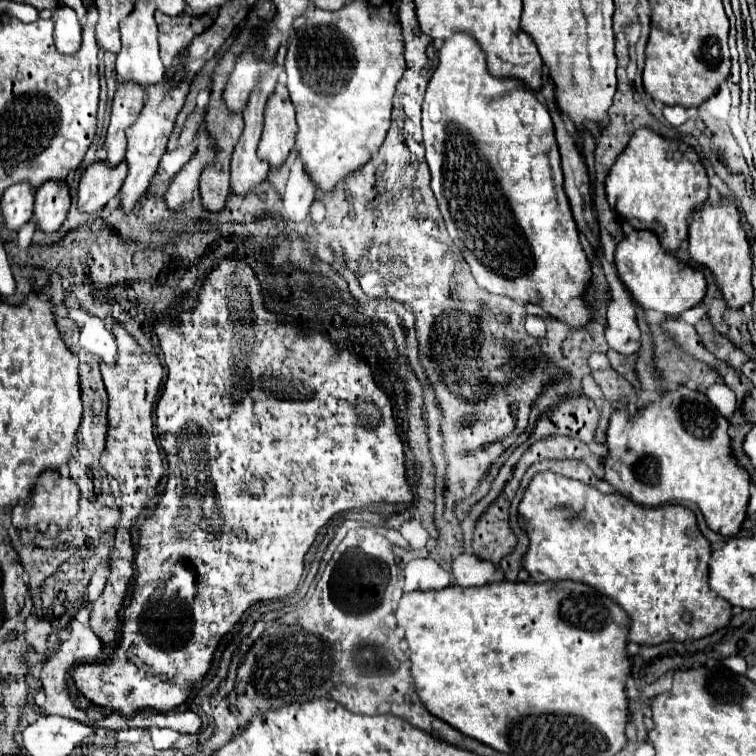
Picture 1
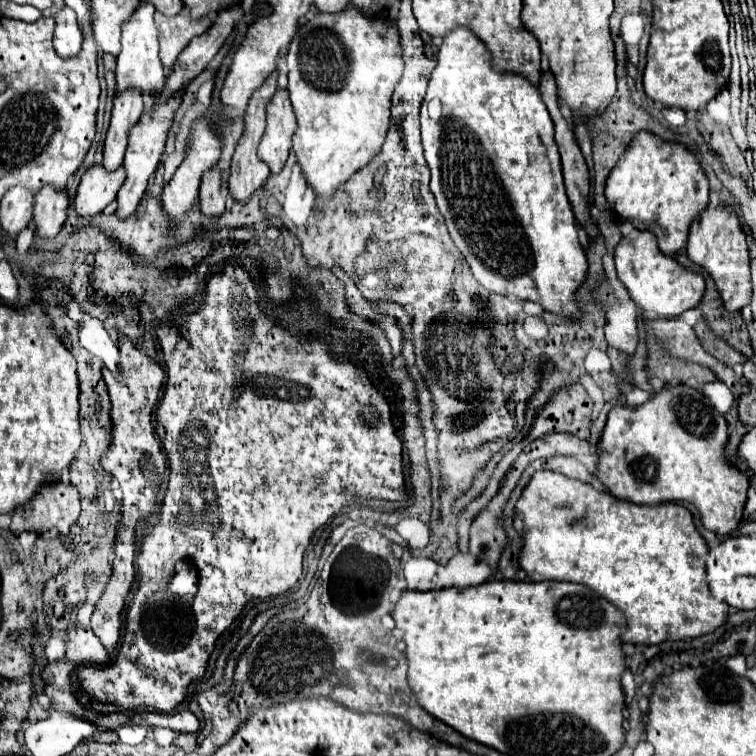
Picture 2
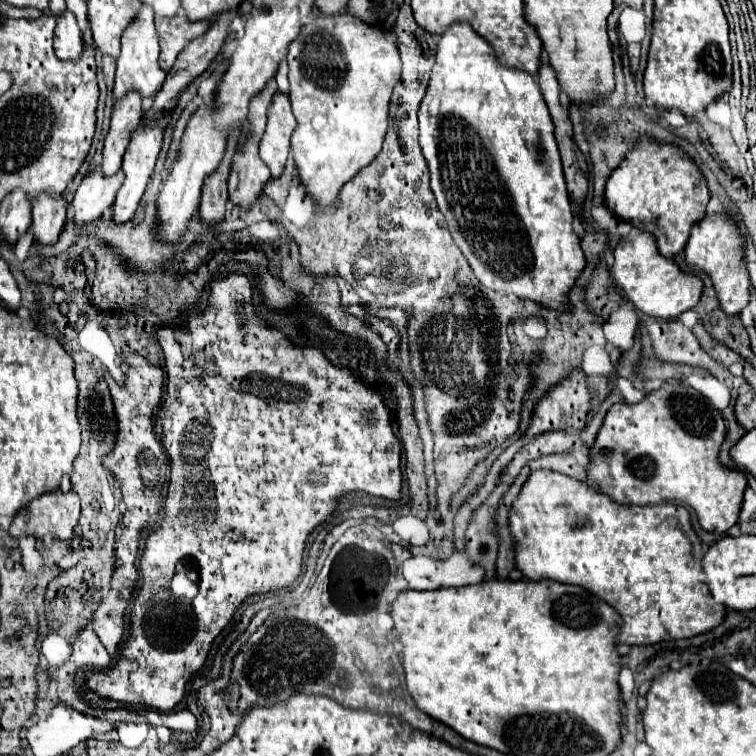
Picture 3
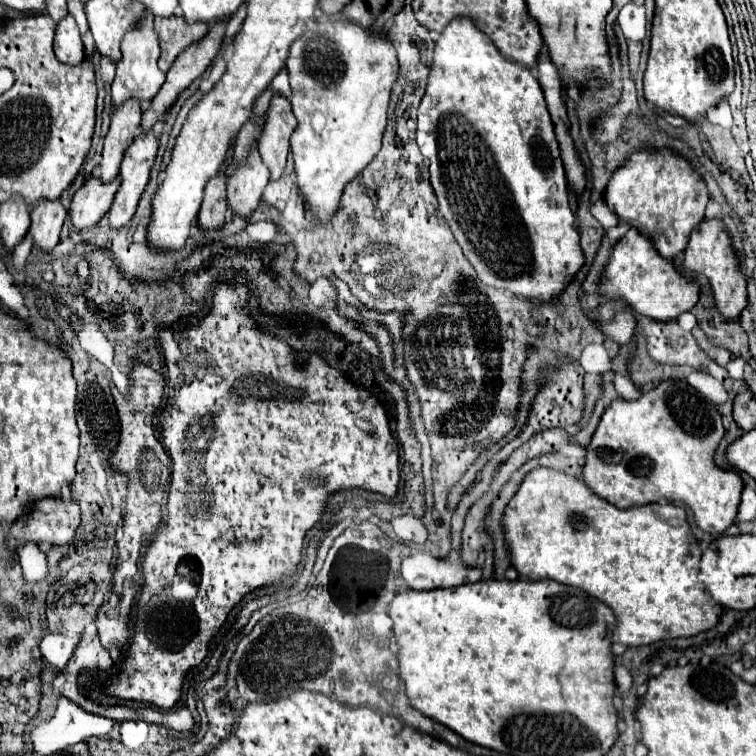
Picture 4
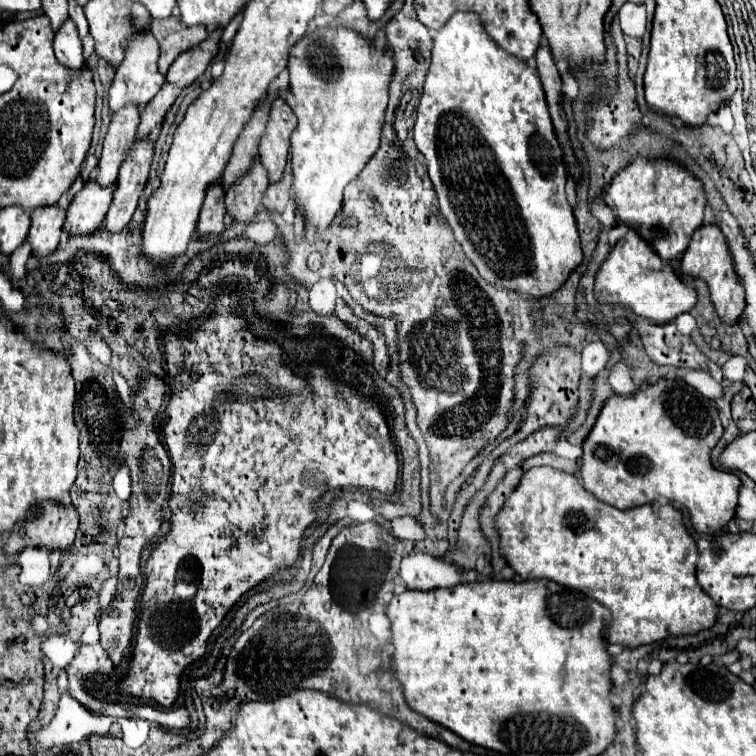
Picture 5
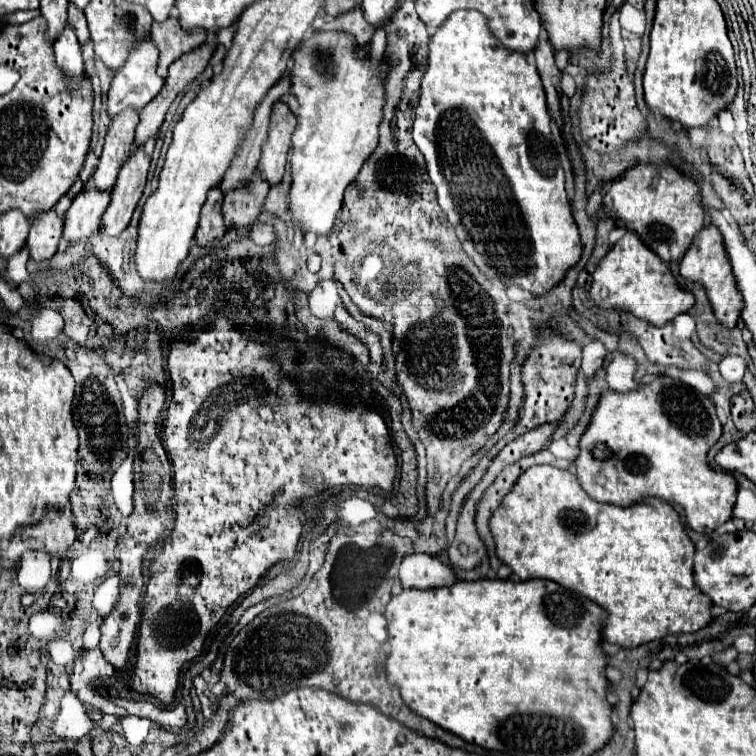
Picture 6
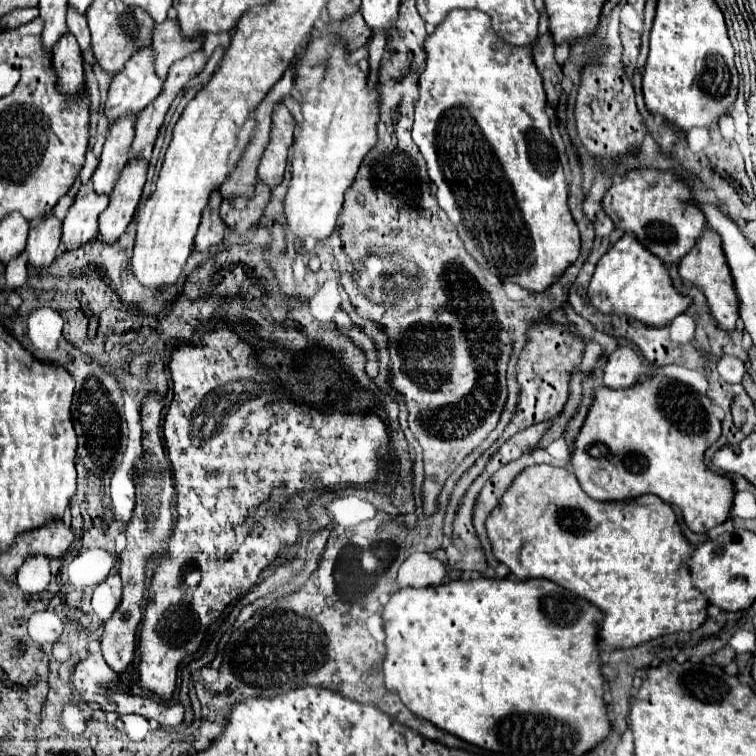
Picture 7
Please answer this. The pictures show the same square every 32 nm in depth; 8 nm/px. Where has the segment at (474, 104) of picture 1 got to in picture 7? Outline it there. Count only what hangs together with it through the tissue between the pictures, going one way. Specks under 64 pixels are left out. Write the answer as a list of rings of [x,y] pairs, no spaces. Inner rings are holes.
[[[452,10],[442,24],[436,26],[436,30],[426,38],[424,42],[426,50],[426,68],[420,74],[420,98],[414,106],[414,128],[412,128],[412,140],[420,148],[426,164],[428,164],[428,174],[432,182],[438,186],[438,204],[440,208],[448,214],[448,218],[454,222],[458,228],[460,238],[464,240],[466,250],[470,256],[474,256],[486,270],[490,270],[494,276],[500,280],[514,282],[530,292],[542,292],[554,284],[558,276],[562,276],[564,268],[576,260],[580,252],[580,236],[578,236],[578,226],[568,210],[566,198],[568,198],[568,188],[566,188],[566,178],[564,178],[564,168],[560,162],[560,156],[556,152],[554,140],[552,140],[552,130],[550,130],[550,118],[546,114],[546,94],[542,88],[542,76],[530,56],[530,48],[526,46],[512,46],[506,44],[496,36],[492,30],[490,18],[480,12],[480,10]]]

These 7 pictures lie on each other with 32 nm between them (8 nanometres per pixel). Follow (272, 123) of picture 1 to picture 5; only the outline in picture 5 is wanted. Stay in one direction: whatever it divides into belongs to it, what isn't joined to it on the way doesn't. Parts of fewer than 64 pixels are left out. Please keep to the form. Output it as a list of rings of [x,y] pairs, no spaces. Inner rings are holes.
[[[282,98],[276,100],[276,104],[272,104],[272,116],[268,118],[268,136],[264,136],[264,144],[260,144],[260,162],[266,168],[270,182],[278,182],[284,174],[294,128],[296,116],[292,108]]]

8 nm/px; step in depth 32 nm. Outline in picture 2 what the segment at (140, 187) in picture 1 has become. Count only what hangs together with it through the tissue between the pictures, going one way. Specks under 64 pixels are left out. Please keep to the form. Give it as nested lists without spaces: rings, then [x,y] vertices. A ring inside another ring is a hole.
[[[176,92],[168,100],[166,106],[146,108],[140,116],[140,124],[136,124],[136,128],[132,128],[132,132],[128,136],[128,150],[126,150],[126,156],[124,156],[126,182],[122,184],[122,188],[118,192],[118,198],[116,198],[116,216],[118,218],[128,218],[130,214],[134,214],[136,206],[140,204],[140,200],[144,196],[144,190],[148,186],[148,180],[150,180],[150,176],[154,174],[154,170],[158,166],[160,154],[164,150],[164,142],[166,142],[166,132],[172,126],[172,118],[174,118],[174,112],[180,106],[180,100],[182,100],[182,92]]]

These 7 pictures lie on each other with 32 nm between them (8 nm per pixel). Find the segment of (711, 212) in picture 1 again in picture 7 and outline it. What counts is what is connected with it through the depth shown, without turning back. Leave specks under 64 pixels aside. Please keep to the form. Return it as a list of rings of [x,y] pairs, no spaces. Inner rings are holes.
[[[706,228],[702,232],[702,236],[698,238],[692,252],[688,252],[688,256],[684,256],[684,260],[680,262],[680,278],[686,286],[702,290],[702,294],[706,296],[710,314],[714,316],[718,328],[734,330],[736,320],[738,320],[736,292],[732,288],[732,274],[728,272],[728,264],[724,264],[724,252],[720,248],[720,236],[716,236],[716,232],[712,232],[710,228]]]

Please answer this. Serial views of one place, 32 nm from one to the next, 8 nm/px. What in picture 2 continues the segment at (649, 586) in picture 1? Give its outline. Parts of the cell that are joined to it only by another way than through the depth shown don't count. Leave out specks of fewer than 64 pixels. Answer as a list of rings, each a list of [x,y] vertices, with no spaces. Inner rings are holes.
[[[538,470],[516,502],[514,530],[524,540],[518,564],[526,576],[532,582],[576,582],[604,596],[626,616],[624,642],[638,646],[660,644],[664,640],[688,640],[710,634],[726,622],[730,608],[710,594],[704,580],[704,556],[708,554],[708,546],[696,530],[692,514],[680,504],[636,506],[618,502],[614,496],[598,492],[586,482],[558,472]]]

